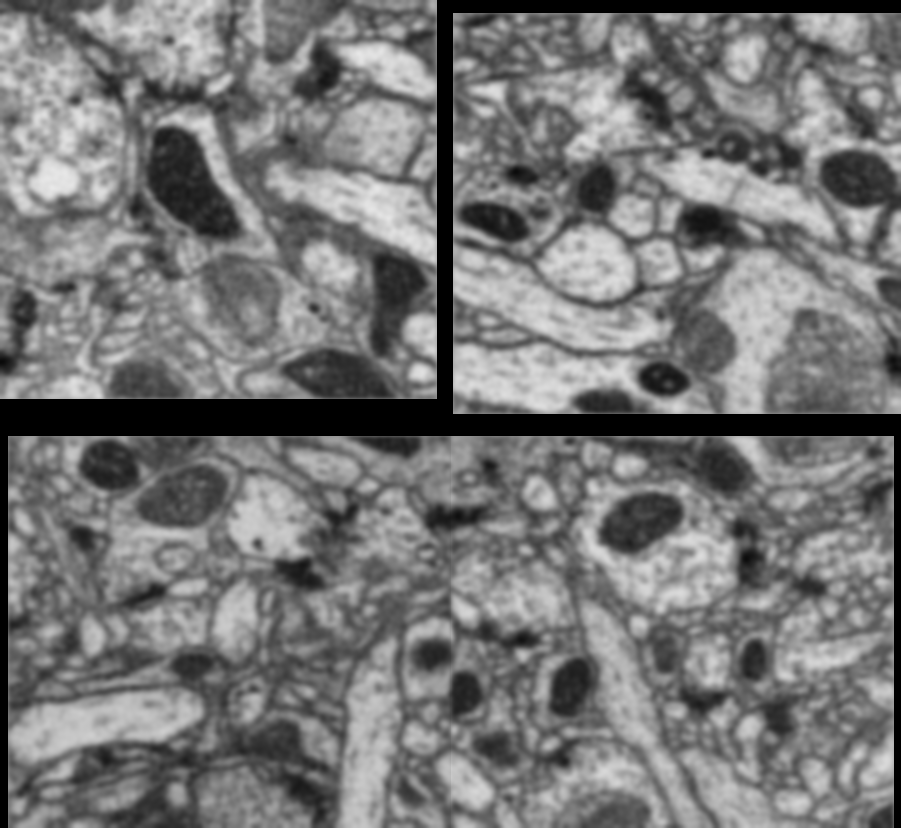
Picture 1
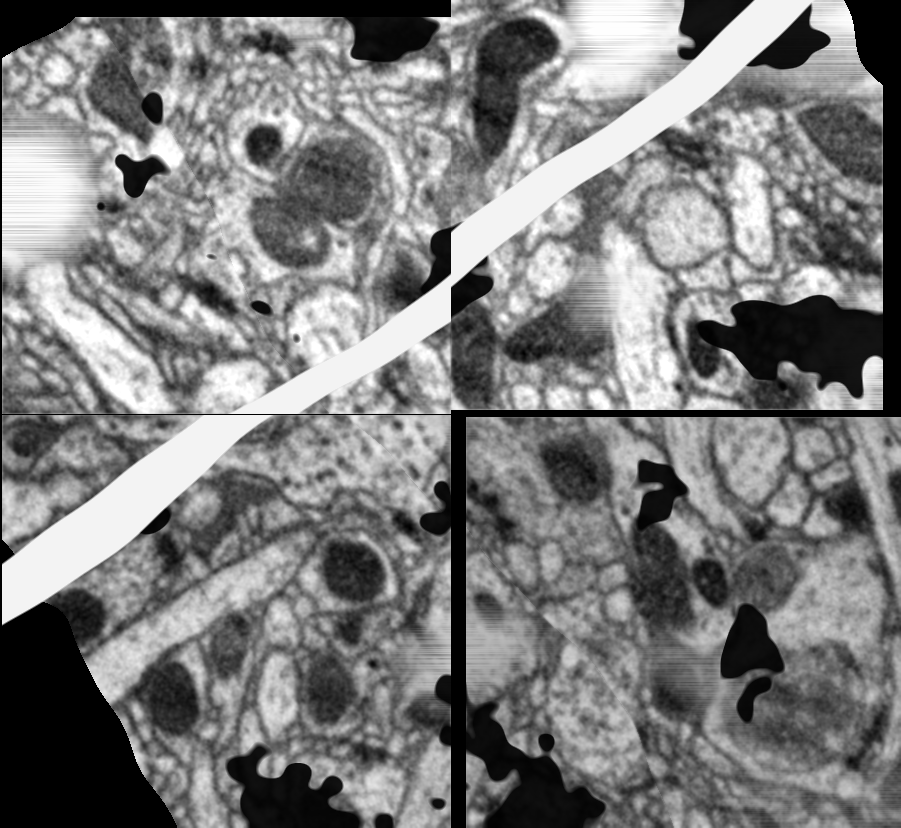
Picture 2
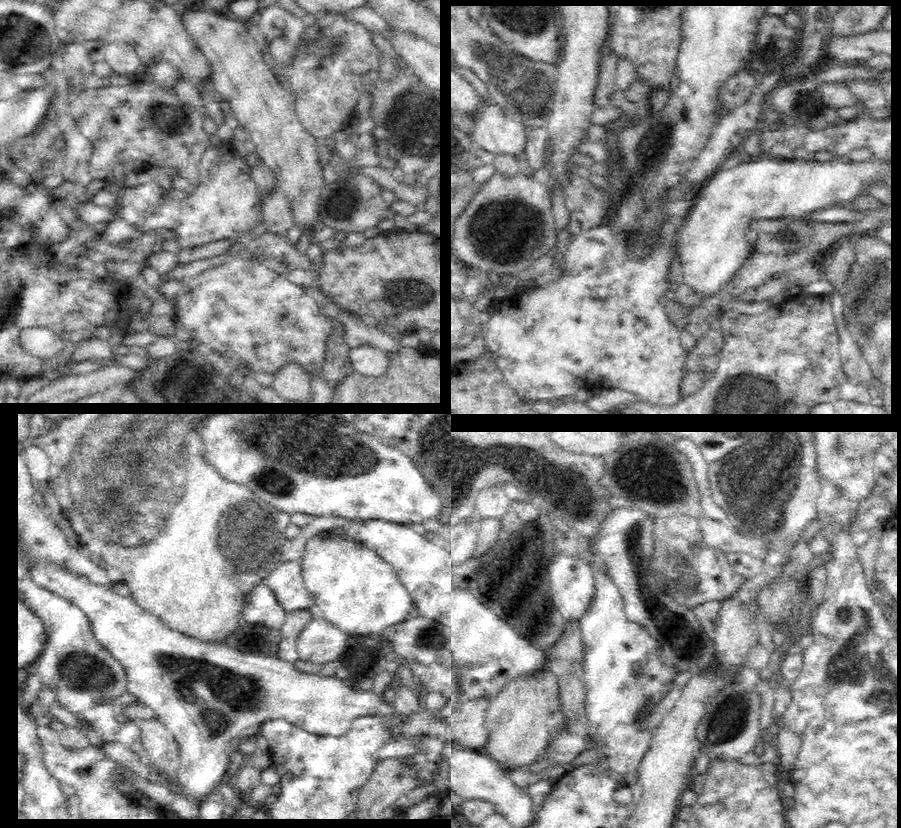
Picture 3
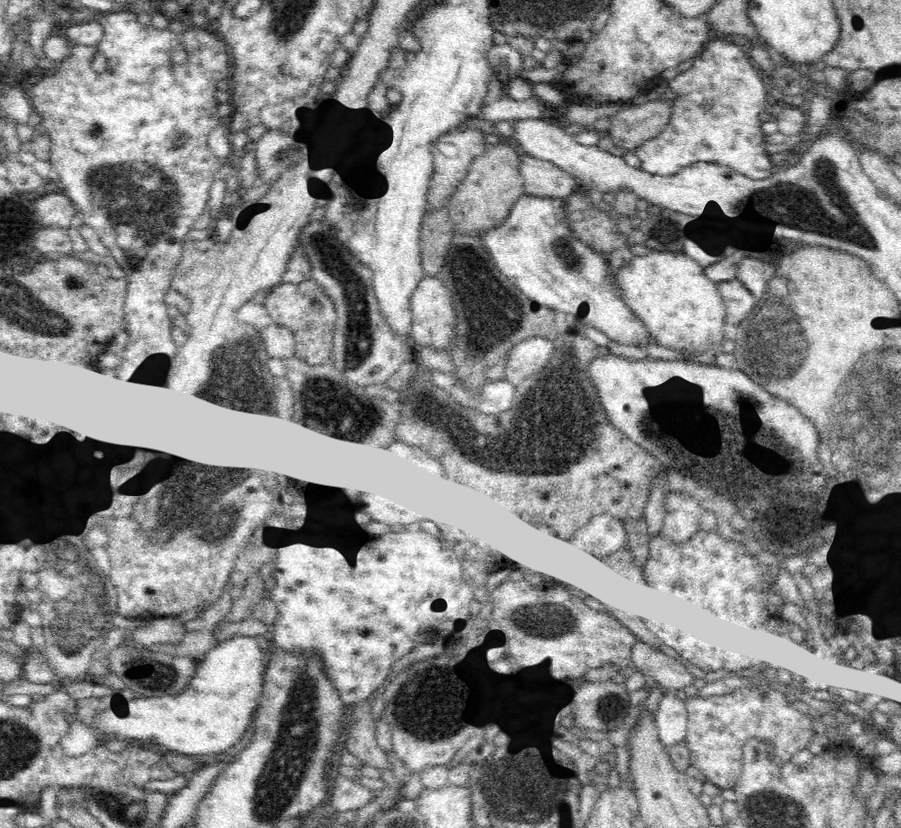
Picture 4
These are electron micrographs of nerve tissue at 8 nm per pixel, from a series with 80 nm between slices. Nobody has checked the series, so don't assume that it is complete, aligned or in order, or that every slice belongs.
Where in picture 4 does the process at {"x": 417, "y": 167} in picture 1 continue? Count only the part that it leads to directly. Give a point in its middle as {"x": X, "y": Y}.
{"x": 543, "y": 178}

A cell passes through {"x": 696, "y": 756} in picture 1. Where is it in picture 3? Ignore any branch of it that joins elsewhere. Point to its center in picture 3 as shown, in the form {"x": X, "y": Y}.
{"x": 153, "y": 29}

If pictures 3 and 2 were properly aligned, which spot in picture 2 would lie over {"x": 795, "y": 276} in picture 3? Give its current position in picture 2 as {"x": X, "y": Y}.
{"x": 186, "y": 307}

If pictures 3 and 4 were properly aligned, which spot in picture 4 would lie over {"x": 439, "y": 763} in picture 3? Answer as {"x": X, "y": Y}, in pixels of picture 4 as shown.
{"x": 595, "y": 129}

